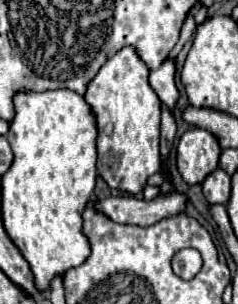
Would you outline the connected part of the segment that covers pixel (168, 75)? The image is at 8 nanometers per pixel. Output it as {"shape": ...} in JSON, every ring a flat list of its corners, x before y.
{"shape":[[167,59,159,69,151,71,149,79,161,103,173,113,179,101,179,89,175,85,175,59]]}

